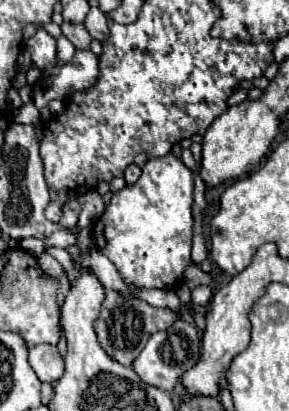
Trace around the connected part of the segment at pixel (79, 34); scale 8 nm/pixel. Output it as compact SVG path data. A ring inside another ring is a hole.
M62 22L62 34L76 46L76 48L88 48L90 46L90 34L84 28L84 24L72 24L72 22Z

